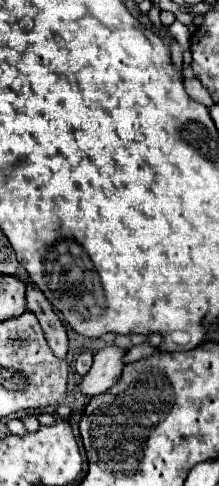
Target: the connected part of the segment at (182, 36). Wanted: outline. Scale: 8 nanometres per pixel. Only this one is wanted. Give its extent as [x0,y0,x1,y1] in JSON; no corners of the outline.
[169,20,189,50]

